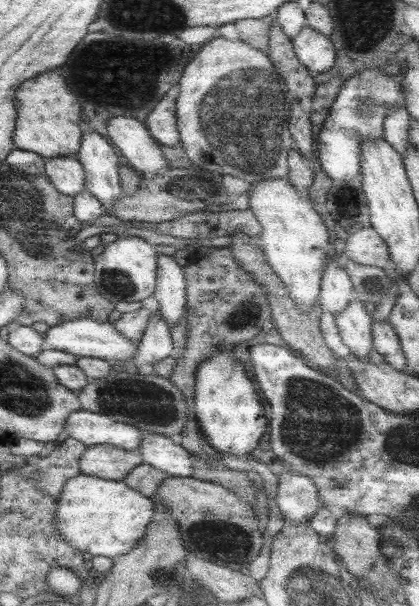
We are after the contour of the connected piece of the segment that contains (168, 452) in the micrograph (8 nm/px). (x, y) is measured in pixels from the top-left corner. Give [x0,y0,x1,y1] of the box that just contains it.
[139,434,193,478]

